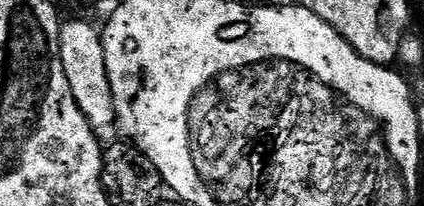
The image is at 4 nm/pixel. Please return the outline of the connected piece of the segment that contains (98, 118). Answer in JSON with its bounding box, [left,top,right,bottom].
[60,20,116,134]

